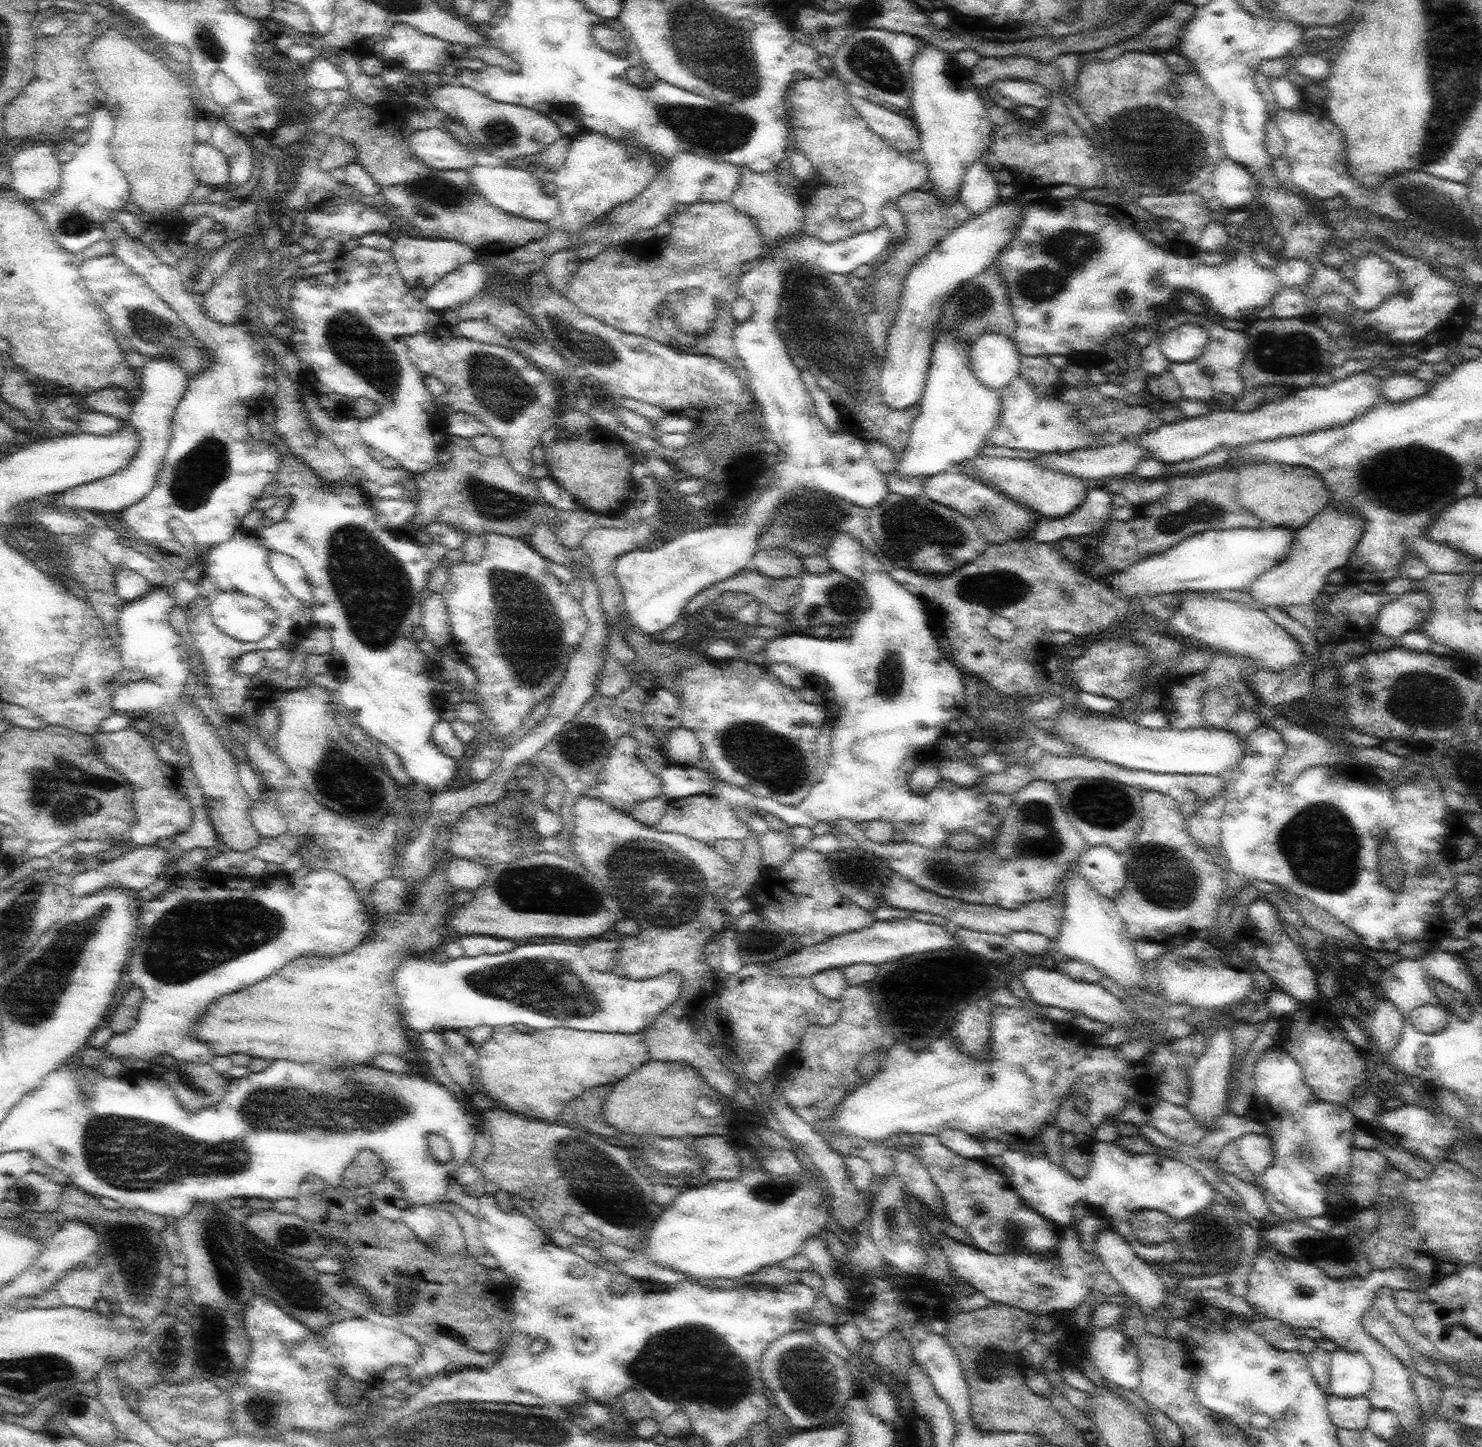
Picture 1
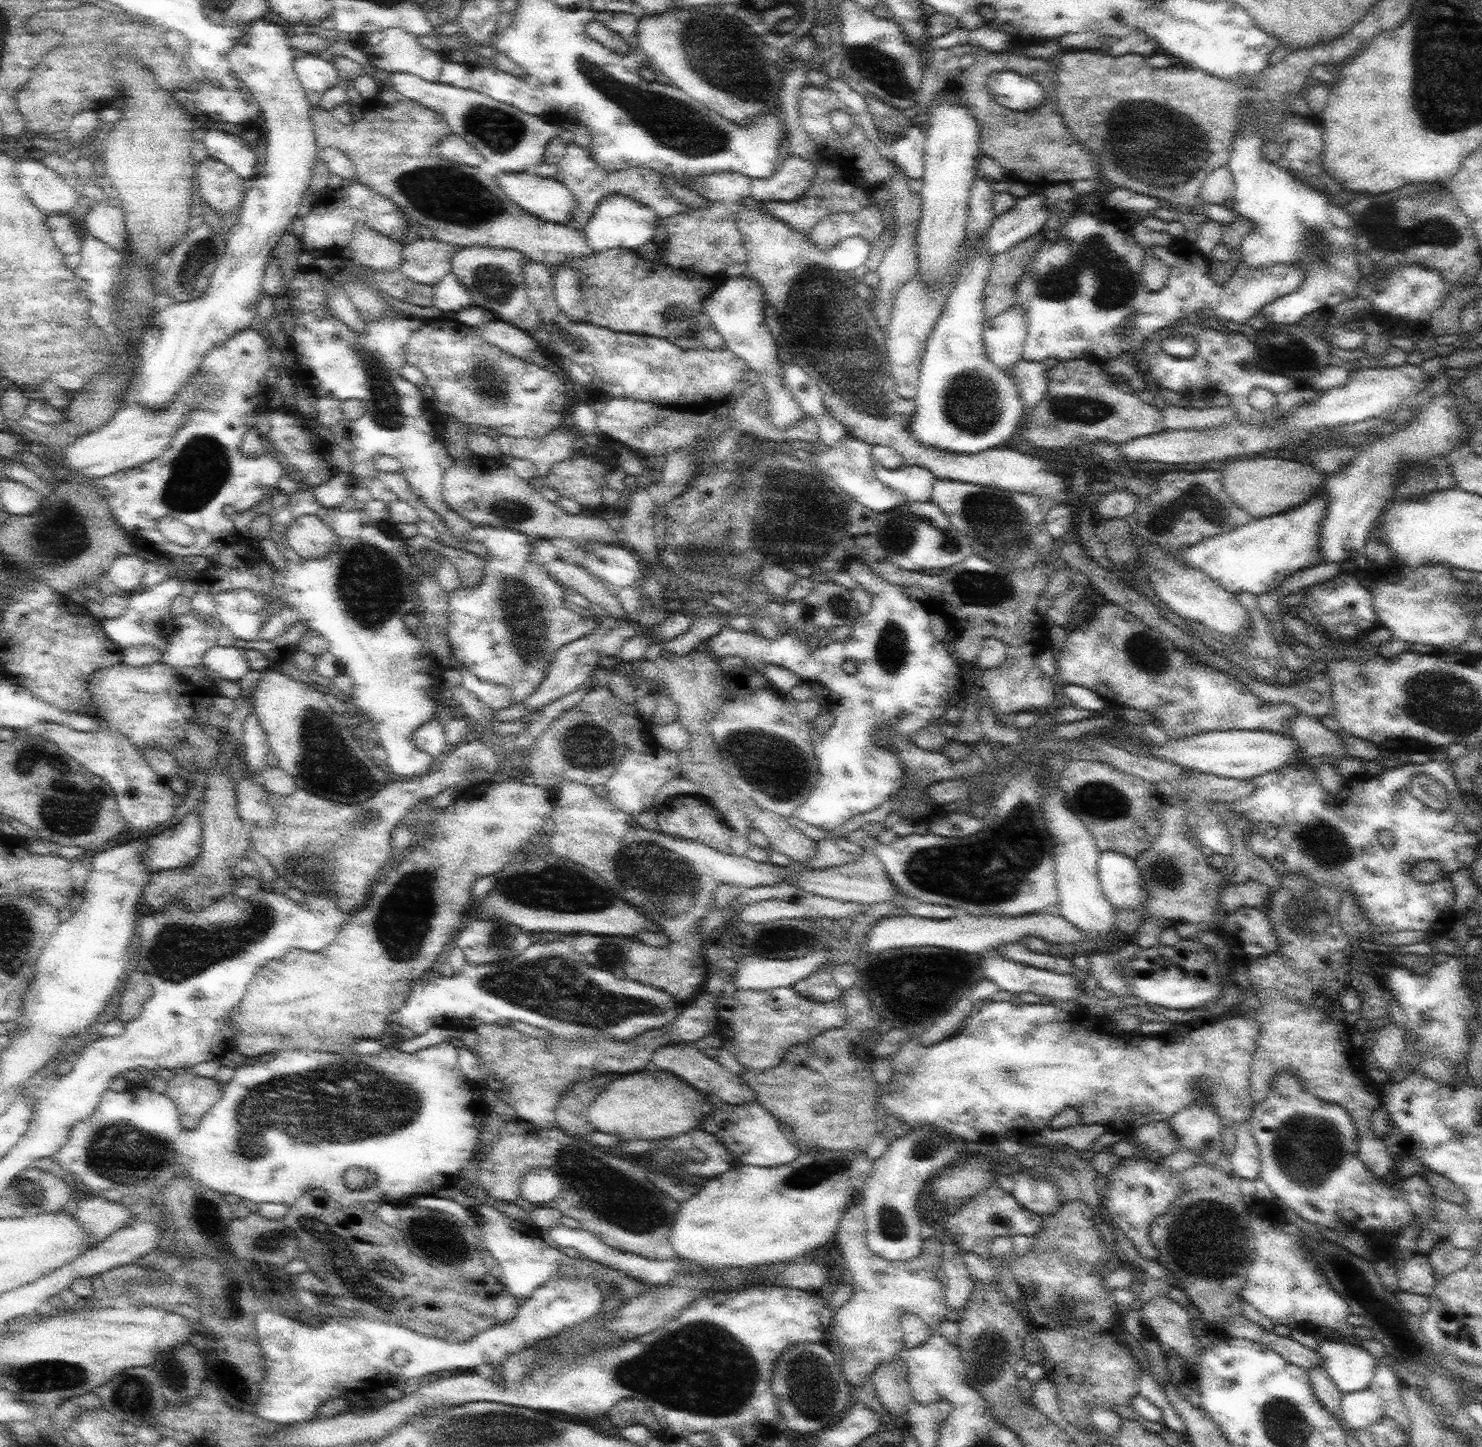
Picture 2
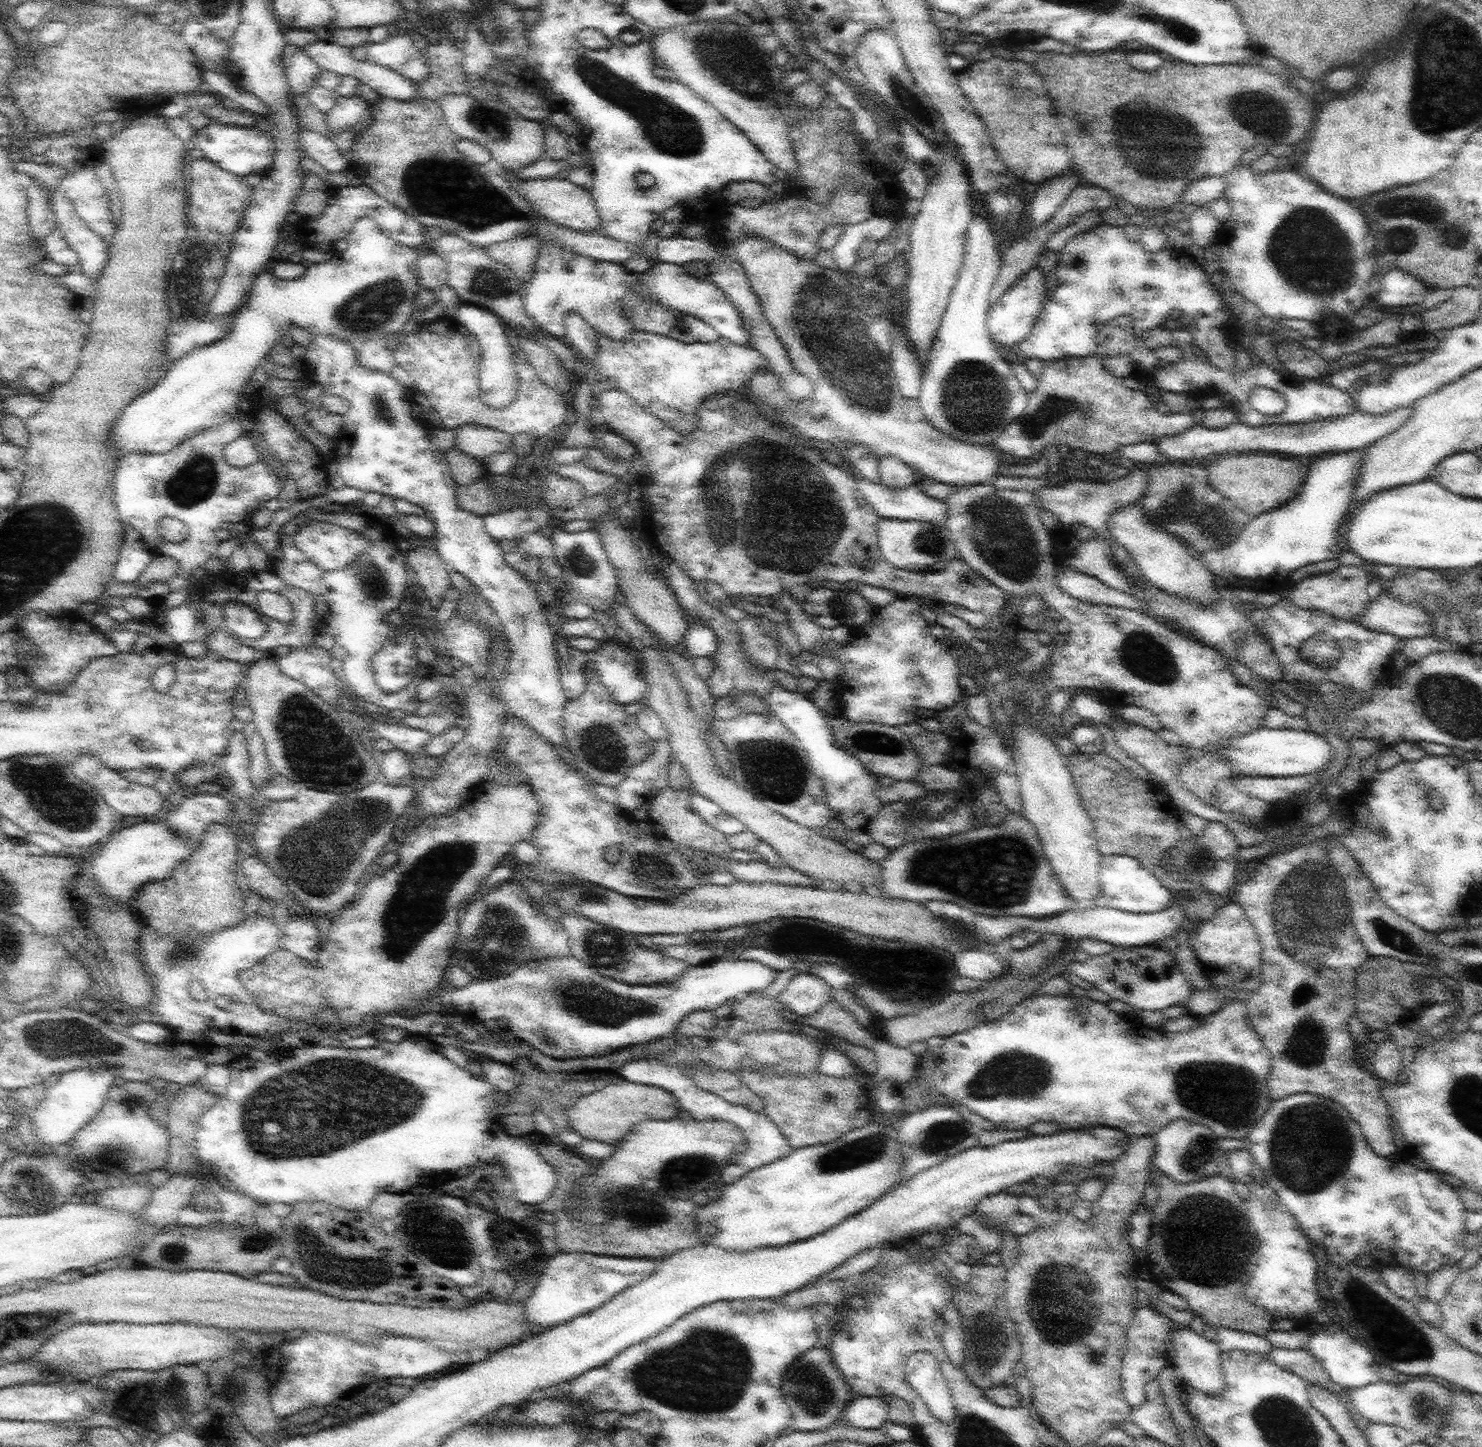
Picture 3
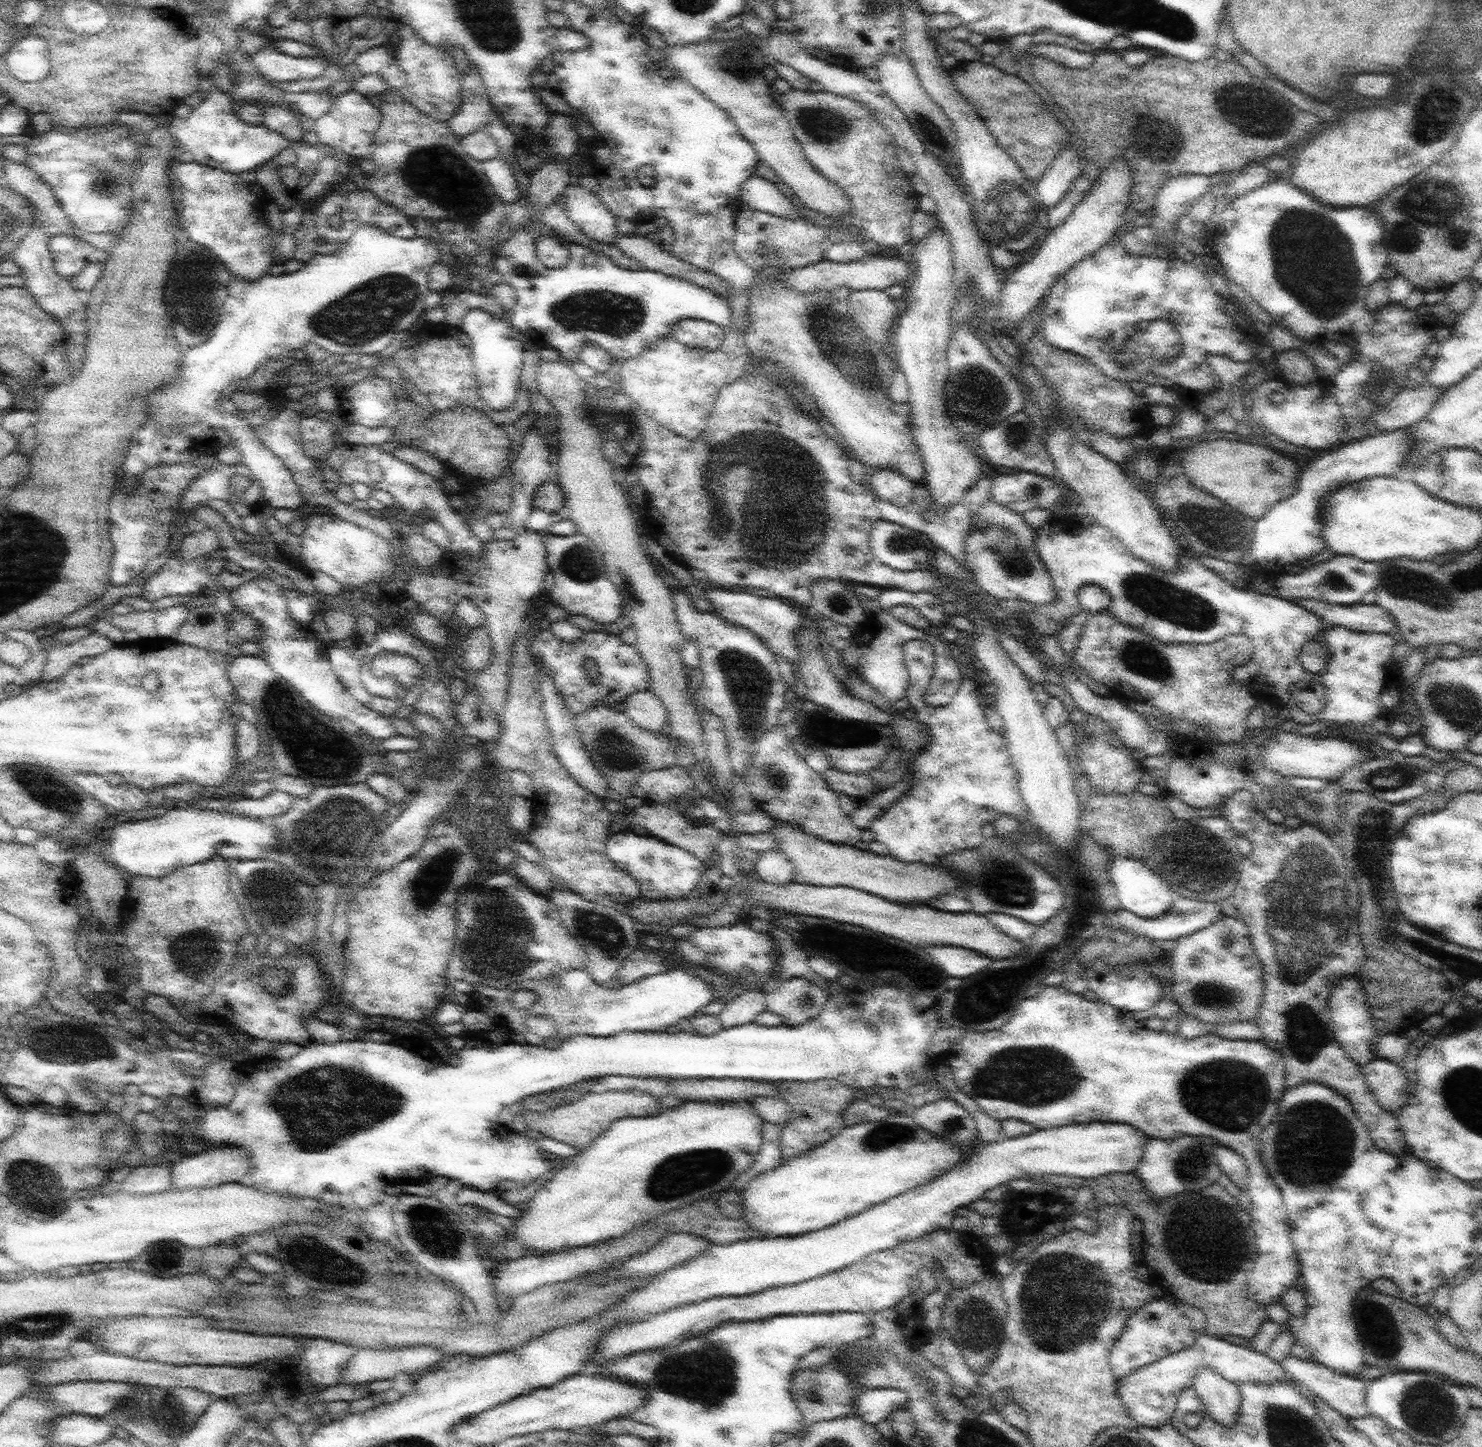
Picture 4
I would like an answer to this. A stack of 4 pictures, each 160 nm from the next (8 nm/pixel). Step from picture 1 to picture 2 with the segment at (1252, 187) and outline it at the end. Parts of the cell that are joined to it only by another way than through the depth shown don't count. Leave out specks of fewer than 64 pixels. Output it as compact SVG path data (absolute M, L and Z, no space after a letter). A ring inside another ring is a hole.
M1224 165L1206 177L1199 196L1203 199L1204 204L1229 205L1233 198L1234 189L1233 174L1227 165Z

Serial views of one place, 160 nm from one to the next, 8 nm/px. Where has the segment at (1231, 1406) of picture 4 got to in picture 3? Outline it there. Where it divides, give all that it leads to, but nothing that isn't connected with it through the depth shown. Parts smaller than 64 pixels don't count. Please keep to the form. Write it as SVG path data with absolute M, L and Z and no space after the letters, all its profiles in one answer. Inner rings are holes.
M1175 1323L1172 1337L1172 1366L1175 1374L1186 1387L1193 1387L1202 1394L1218 1396L1225 1387L1224 1371L1221 1367L1221 1348L1216 1341L1208 1340L1188 1325Z

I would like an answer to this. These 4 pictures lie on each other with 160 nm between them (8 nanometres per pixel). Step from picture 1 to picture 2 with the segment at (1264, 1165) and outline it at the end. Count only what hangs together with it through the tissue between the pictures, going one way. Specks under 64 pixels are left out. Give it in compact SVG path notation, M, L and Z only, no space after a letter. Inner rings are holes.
M1248 1122L1235 1129L1235 1135L1235 1149L1230 1152L1233 1169L1240 1178L1256 1180L1260 1177L1261 1152Z

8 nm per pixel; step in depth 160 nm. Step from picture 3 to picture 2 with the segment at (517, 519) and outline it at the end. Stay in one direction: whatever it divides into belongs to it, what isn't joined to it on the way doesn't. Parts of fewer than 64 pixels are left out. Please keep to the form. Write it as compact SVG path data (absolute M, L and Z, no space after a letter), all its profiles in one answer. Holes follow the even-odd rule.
M474 526L474 529L470 533L466 533L461 541L476 541L480 542L488 549L487 556L485 558L486 567L484 568L484 577L473 588L464 588L463 586L457 588L456 590L449 593L449 609L448 609L448 622L447 622L447 636L450 645L452 646L453 656L460 658L463 665L466 668L469 668L480 680L486 682L491 682L494 684L503 684L503 686L511 688L511 699L512 705L516 703L521 703L531 695L531 692L534 692L544 682L544 677L548 674L548 669L550 668L552 659L555 657L556 651L574 640L580 640L584 636L588 636L596 630L598 627L599 621L594 619L594 617L585 617L581 616L578 613L565 607L564 599L567 593L566 588L561 582L556 581L552 578L552 574L545 568L542 568L537 563L530 560L532 553L533 543L522 532L514 530L512 528L494 528L494 526Z

